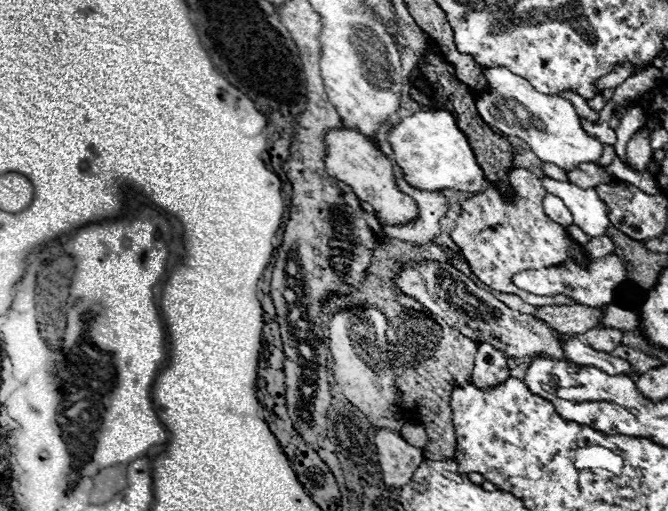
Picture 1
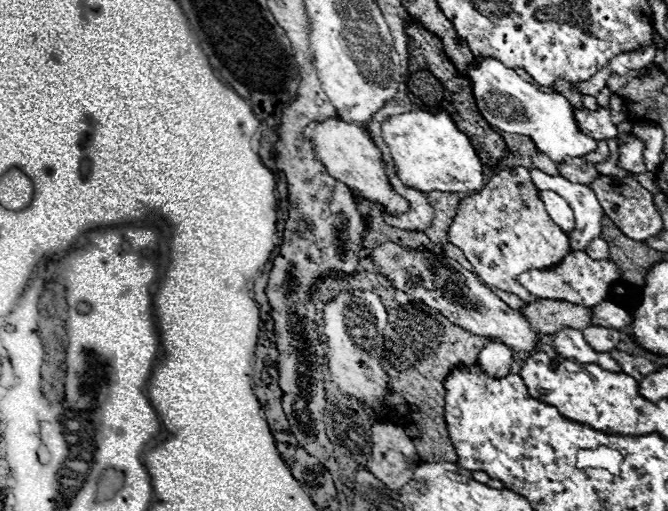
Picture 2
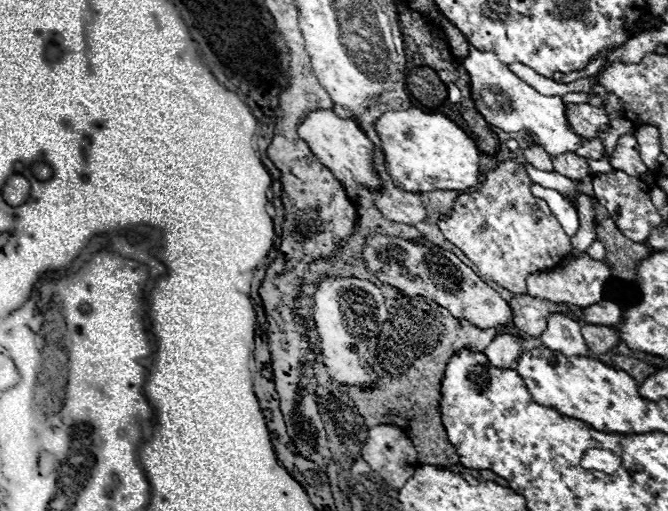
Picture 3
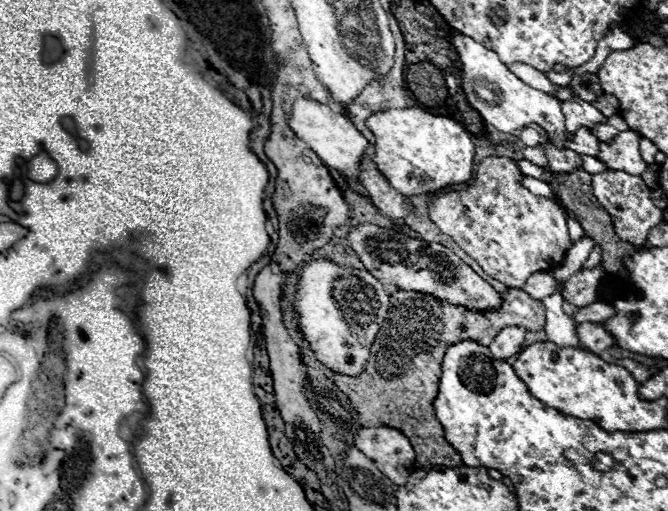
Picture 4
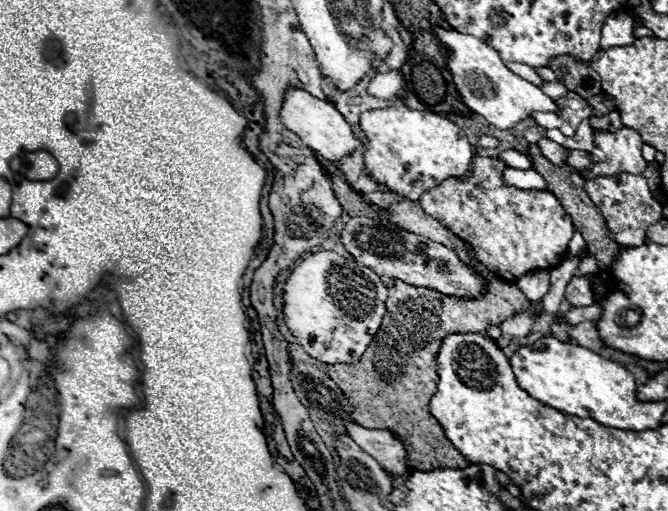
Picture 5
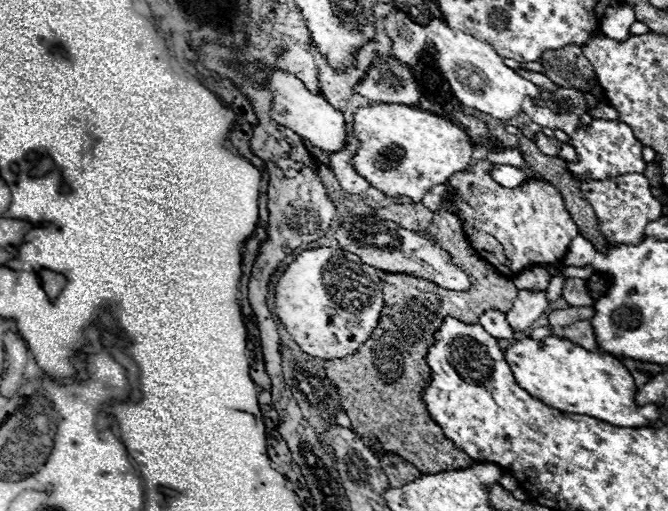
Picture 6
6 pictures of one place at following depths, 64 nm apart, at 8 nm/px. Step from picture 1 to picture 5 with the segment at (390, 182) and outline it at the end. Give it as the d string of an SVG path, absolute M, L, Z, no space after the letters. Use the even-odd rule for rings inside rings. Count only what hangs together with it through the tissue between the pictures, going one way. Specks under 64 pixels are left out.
M292 86L286 90L282 110L280 110L280 122L288 130L292 130L296 136L300 136L304 140L304 144L308 144L314 152L318 152L320 156L324 156L332 162L338 162L342 156L350 154L354 148L358 148L362 144L358 138L354 138L350 124L330 102L320 100L302 88Z

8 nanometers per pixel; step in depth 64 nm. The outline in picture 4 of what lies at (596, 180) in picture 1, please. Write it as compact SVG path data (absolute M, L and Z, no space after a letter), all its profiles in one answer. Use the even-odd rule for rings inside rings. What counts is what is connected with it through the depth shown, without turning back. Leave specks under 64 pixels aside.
M544 142L544 152L554 172L572 172L572 170L578 170L578 166L582 164L576 152L568 148L554 148L550 142Z

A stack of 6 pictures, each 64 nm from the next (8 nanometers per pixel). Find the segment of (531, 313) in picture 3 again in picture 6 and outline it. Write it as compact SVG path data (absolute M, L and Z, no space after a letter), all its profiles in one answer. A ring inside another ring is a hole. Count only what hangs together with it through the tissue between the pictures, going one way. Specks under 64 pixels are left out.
M440 204L440 208L434 212L432 224L422 234L446 248L446 252L450 252L450 260L454 260L458 268L464 268L472 282L470 290L454 292L438 288L438 284L430 284L428 280L418 280L402 272L384 274L384 308L372 336L354 356L324 360L324 368L330 382L338 388L342 410L354 424L354 432L362 436L362 440L366 440L374 452L396 452L418 466L424 474L436 474L442 470L466 468L474 464L474 460L444 436L442 428L430 418L424 406L420 388L430 376L430 368L424 360L426 350L434 342L434 332L440 328L446 314L462 322L478 322L480 312L486 308L500 308L508 312L518 296L518 288L470 248L462 222L452 204Z

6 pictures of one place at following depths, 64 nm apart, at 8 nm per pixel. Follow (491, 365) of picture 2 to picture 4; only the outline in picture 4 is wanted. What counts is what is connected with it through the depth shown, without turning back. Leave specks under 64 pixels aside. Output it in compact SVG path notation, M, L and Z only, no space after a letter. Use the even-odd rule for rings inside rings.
M506 326L502 328L502 332L498 332L498 336L494 338L494 342L490 344L490 350L496 358L504 358L508 360L510 356L520 352L520 346L524 342L526 336L526 328L522 326Z

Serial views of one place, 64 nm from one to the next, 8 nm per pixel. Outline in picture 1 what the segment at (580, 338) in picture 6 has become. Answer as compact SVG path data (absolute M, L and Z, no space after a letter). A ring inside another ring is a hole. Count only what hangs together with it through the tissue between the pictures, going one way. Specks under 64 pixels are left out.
M596 326L596 328L588 330L588 332L584 332L584 336L586 336L586 342L594 350L600 350L600 352L612 352L622 342L622 332L616 330L616 328Z

